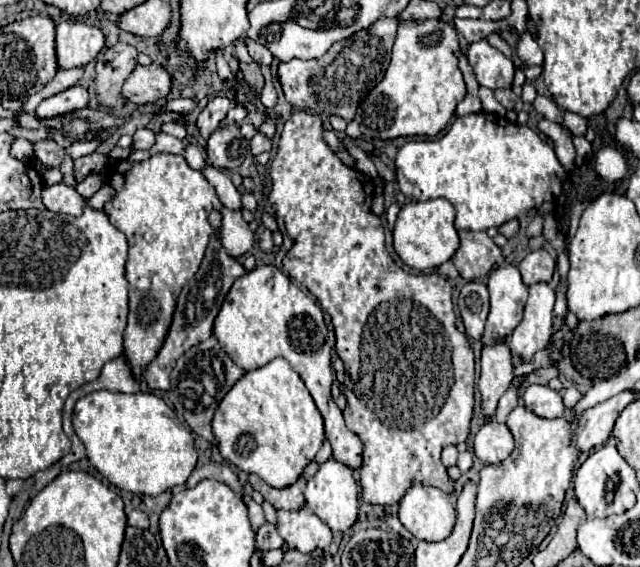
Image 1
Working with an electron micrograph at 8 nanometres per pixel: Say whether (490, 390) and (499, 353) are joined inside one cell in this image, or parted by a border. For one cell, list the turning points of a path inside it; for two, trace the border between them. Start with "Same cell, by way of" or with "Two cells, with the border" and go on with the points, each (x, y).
Same cell, by way of (498, 382)

